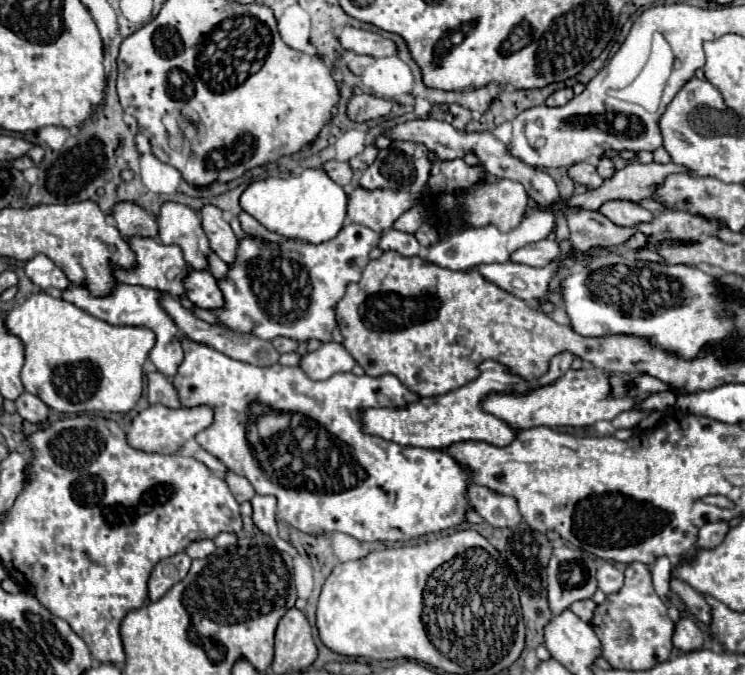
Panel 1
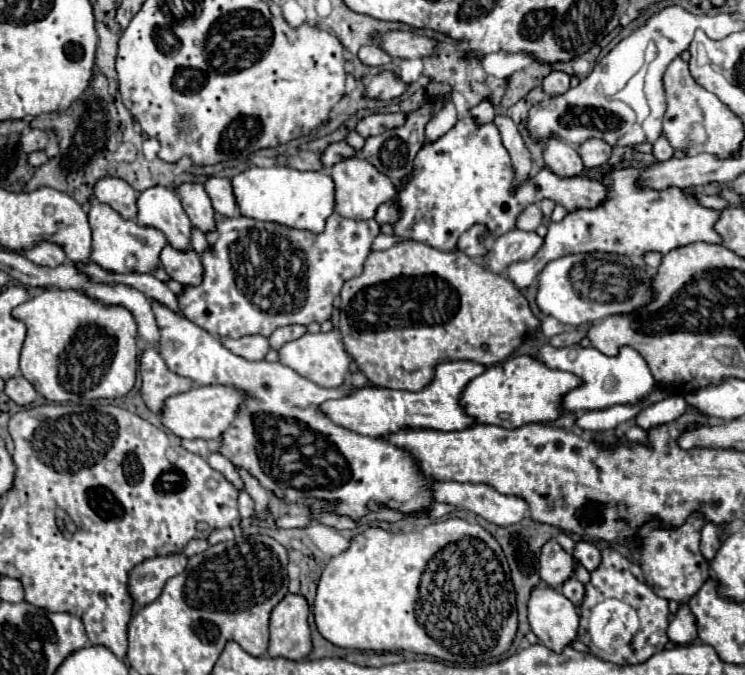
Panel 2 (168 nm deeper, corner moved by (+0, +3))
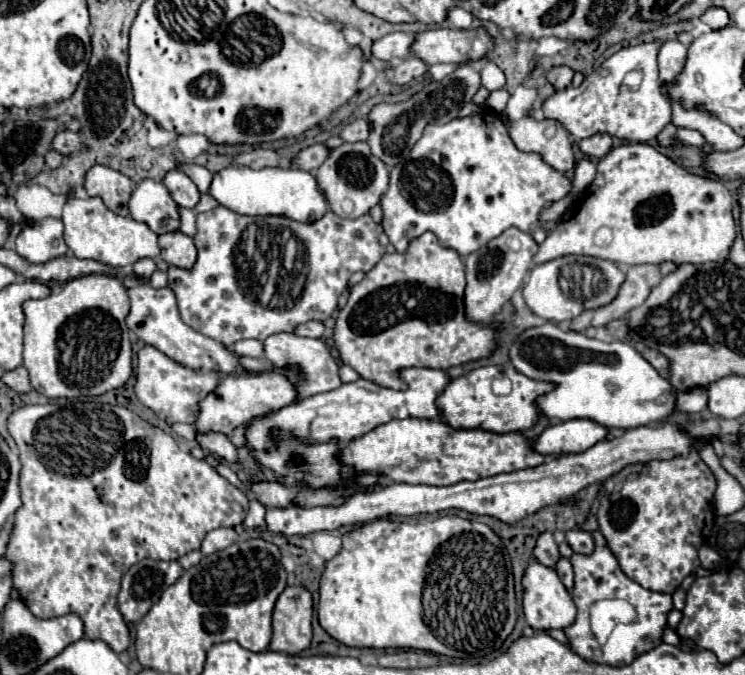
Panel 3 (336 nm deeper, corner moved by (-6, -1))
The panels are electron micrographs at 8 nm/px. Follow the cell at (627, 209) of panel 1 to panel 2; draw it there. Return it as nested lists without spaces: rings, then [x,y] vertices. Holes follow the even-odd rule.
[[[473,118],[459,120],[447,134],[437,138],[435,142],[425,142],[421,150],[417,152],[413,160],[413,168],[409,176],[401,180],[401,188],[397,190],[393,204],[399,208],[401,216],[393,224],[393,234],[401,240],[419,240],[429,242],[437,250],[457,250],[459,236],[473,224],[483,224],[487,230],[483,238],[489,236],[501,236],[515,228],[519,214],[533,202],[541,202],[543,198],[553,200],[555,204],[561,204],[567,210],[585,208],[585,206],[597,206],[601,198],[605,198],[605,188],[599,180],[591,180],[587,176],[569,176],[561,178],[549,168],[539,168],[535,174],[527,178],[527,182],[513,186],[513,166],[509,160],[509,152],[501,144],[501,136],[495,124],[483,124],[479,126]]]

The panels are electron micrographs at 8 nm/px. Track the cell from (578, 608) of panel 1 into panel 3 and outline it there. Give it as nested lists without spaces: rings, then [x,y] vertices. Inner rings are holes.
[[[561,558],[561,560],[557,562],[557,568],[555,568],[555,570],[557,570],[561,582],[565,584],[565,588],[571,592],[573,586],[575,586],[575,582],[573,582],[573,568],[571,568],[571,562],[569,562],[567,558]]]

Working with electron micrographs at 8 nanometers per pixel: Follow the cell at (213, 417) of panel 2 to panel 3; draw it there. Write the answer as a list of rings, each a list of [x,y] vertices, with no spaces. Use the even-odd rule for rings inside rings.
[[[239,374],[239,376],[225,376],[219,386],[207,394],[201,402],[199,402],[199,412],[197,412],[197,420],[193,424],[193,428],[199,434],[207,434],[207,432],[221,432],[221,434],[231,434],[231,430],[235,430],[237,426],[263,416],[271,410],[279,410],[285,408],[289,404],[295,402],[295,388],[293,384],[283,376],[283,374]]]

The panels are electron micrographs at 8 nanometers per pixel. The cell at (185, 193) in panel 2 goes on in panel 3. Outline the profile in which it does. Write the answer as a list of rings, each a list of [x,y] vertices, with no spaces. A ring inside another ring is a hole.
[[[171,170],[165,178],[163,184],[167,186],[167,190],[171,192],[173,200],[181,206],[181,208],[195,208],[199,204],[199,190],[193,184],[193,180],[183,174],[181,170]]]

